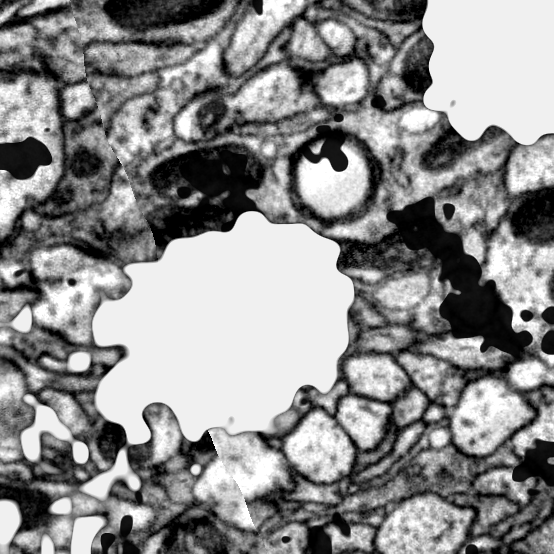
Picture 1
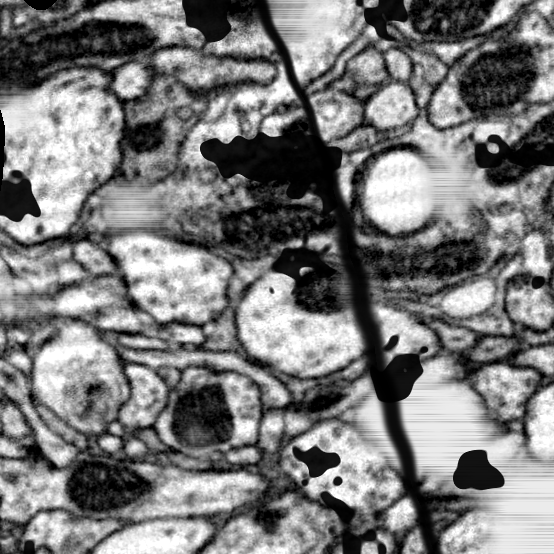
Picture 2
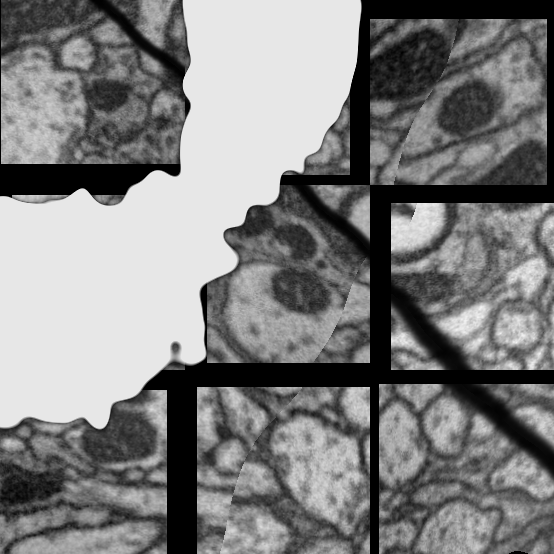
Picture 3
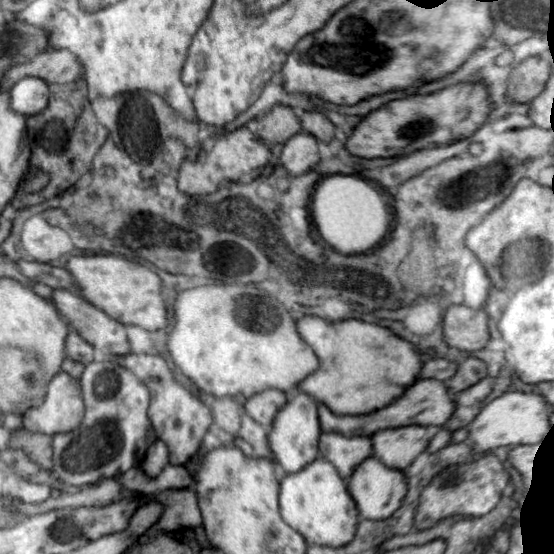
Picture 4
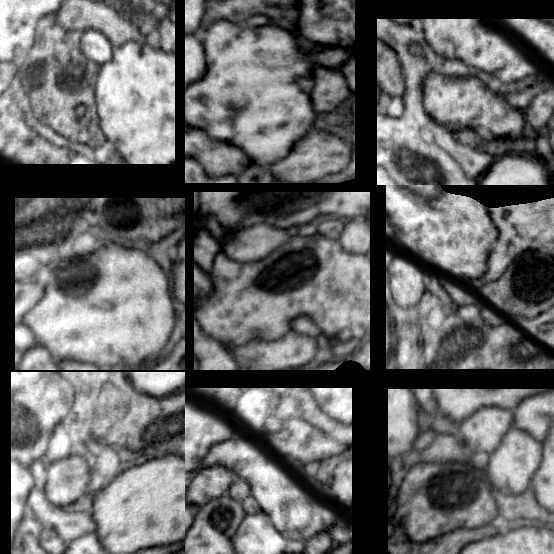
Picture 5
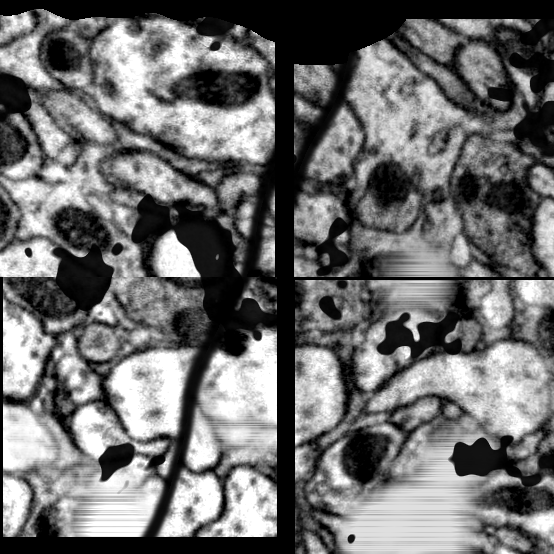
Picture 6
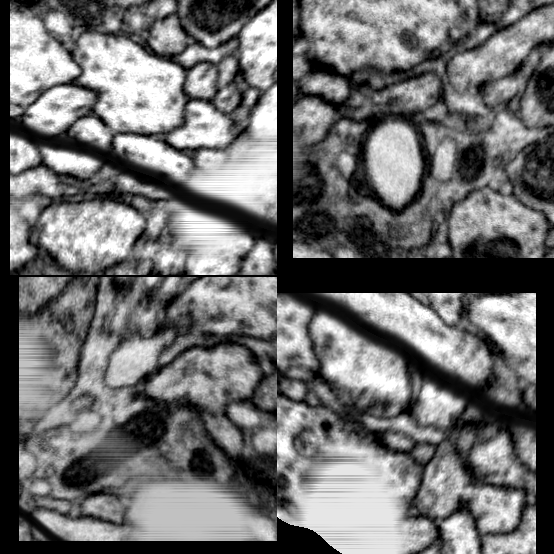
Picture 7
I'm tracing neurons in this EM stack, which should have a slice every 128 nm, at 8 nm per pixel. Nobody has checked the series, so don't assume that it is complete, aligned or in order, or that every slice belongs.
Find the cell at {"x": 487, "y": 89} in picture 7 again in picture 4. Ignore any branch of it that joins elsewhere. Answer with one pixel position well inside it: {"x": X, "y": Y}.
{"x": 528, "y": 80}

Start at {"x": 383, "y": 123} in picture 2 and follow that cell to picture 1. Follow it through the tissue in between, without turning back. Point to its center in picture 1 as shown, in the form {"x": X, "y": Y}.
{"x": 343, "y": 84}

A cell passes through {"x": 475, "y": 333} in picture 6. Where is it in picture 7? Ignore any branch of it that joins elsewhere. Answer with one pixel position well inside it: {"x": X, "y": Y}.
{"x": 106, "y": 508}

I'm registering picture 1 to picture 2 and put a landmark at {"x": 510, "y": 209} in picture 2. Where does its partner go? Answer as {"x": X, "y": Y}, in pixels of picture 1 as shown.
{"x": 446, "y": 198}

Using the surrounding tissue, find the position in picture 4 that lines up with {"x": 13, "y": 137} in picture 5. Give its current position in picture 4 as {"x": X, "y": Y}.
{"x": 99, "y": 193}

